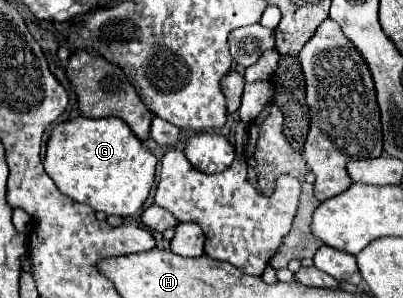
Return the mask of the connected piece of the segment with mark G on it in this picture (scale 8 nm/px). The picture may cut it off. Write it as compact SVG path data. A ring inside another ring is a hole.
M77 116L55 124L47 142L43 166L55 186L75 202L85 202L93 210L101 210L107 216L131 216L149 196L155 180L157 158L121 118Z

